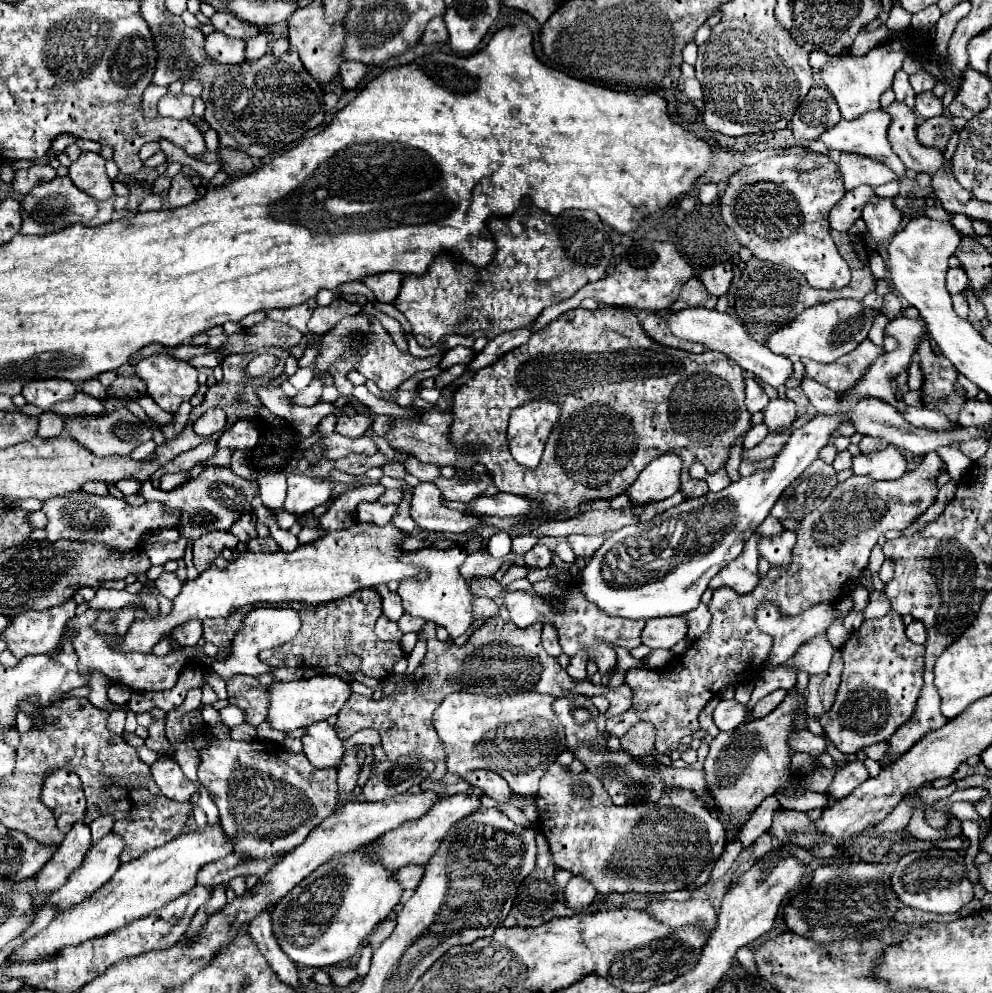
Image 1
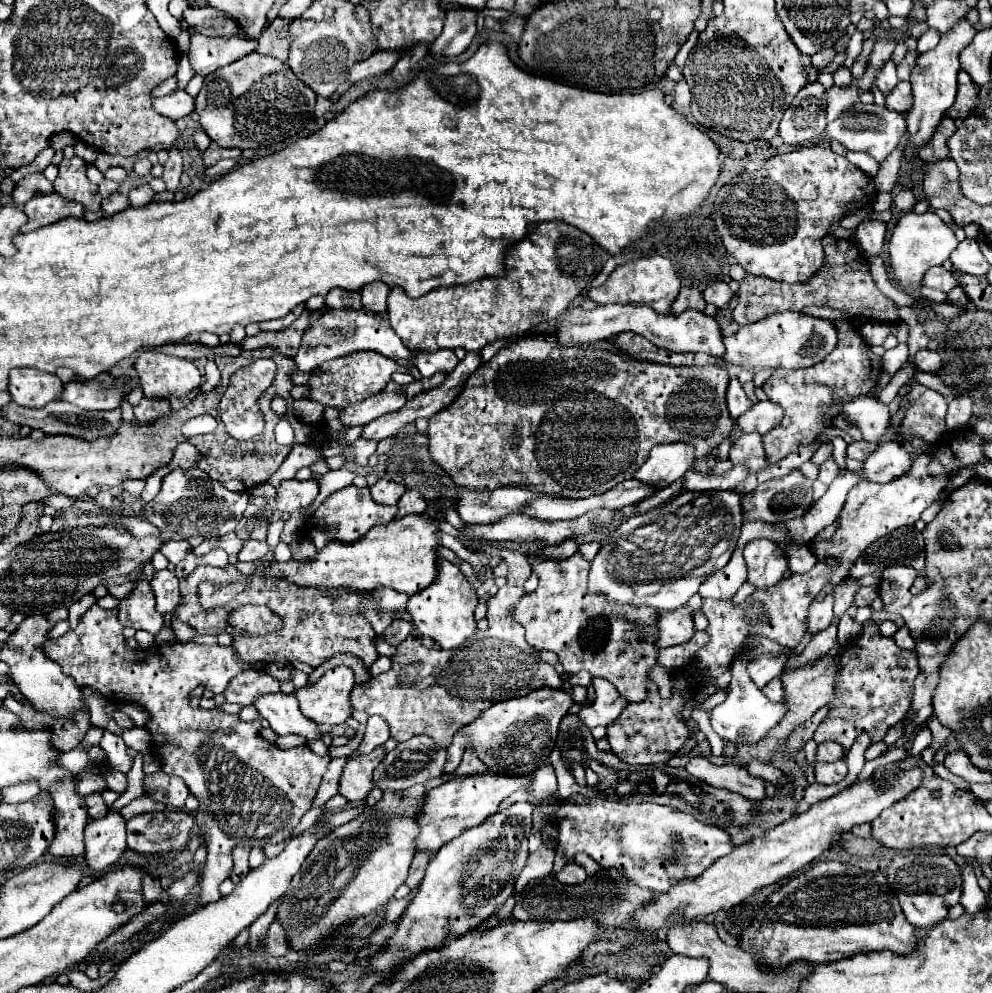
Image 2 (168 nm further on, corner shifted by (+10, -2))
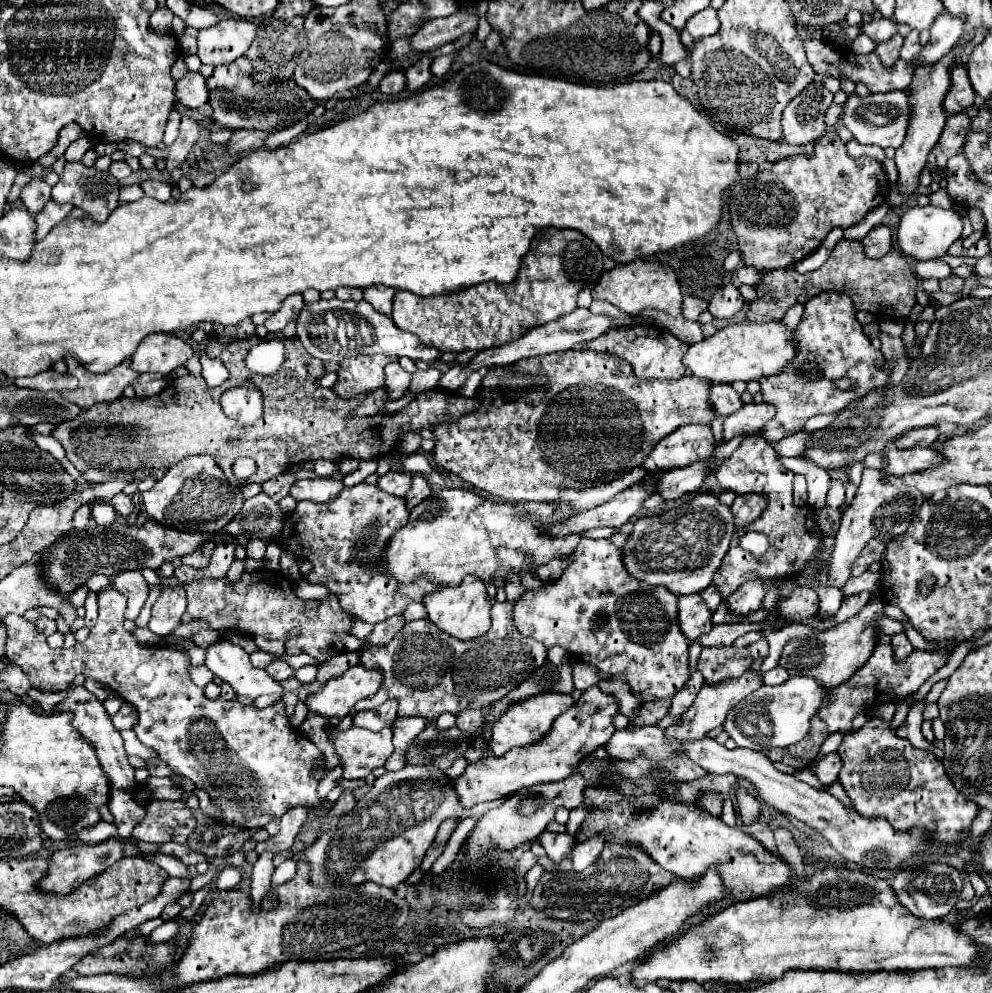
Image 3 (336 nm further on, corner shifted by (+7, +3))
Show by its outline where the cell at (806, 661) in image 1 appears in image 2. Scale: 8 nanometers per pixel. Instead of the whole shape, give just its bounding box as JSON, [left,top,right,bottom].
[806,586,834,638]

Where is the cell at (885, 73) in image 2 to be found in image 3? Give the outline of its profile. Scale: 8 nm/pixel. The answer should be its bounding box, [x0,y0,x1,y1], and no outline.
[875,33,903,67]

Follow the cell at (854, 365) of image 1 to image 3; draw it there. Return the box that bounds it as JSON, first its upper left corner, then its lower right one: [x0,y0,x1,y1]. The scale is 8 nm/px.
[759,291,887,441]

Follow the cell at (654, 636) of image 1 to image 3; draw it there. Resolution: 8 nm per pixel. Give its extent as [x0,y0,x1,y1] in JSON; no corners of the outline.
[679,593,713,639]

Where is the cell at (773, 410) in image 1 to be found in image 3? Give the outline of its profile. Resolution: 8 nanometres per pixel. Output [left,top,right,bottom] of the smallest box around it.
[717,403,775,445]

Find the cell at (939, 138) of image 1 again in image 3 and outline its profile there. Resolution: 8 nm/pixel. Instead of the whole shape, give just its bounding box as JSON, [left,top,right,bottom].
[933,113,971,169]

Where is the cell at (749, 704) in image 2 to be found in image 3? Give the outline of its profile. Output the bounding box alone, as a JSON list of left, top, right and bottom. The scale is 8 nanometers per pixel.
[723,675,831,751]

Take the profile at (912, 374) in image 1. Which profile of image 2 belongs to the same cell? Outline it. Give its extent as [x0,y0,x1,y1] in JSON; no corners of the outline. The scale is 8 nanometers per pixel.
[914,350,942,374]

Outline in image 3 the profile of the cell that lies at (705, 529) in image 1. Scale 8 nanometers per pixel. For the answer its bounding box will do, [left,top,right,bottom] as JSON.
[623,493,733,595]

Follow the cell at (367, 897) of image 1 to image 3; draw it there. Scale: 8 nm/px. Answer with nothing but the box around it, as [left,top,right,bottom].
[297,765,465,887]

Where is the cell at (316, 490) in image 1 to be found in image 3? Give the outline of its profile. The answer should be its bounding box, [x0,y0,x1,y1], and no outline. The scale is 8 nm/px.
[289,477,343,503]

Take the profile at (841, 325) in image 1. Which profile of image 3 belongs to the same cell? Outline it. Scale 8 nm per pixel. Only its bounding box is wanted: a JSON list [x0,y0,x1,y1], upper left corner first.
[683,321,793,383]

